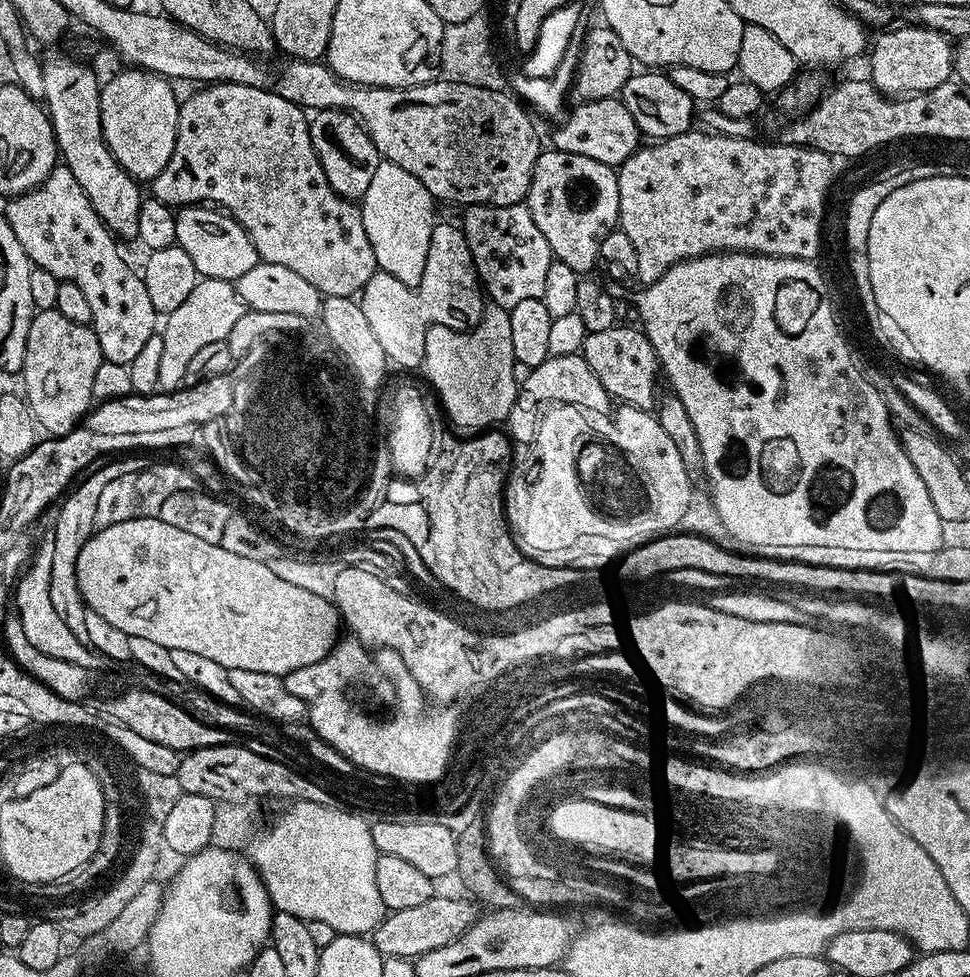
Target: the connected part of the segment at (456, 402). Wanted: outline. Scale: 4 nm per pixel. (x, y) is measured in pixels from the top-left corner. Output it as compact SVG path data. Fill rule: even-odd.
M489 305L479 323L467 332L436 325L427 330L423 371L428 371L449 418L460 428L484 430L499 425L499 420L507 421L508 411L518 399L514 362L510 318L505 308Z

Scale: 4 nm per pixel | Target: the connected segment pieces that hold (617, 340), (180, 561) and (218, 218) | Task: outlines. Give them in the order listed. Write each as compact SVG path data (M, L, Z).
M615 326L598 333L587 333L584 340L582 355L586 366L594 370L598 382L607 390L613 401L629 404L652 412L658 403L656 392L656 375L661 375L660 359L656 357L654 346L647 334L639 327L621 328Z
M151 516L150 518L134 518L130 522L118 522L114 526L102 529L93 534L86 542L79 554L78 560L78 576L80 592L84 597L84 601L87 607L93 612L97 612L103 616L112 626L118 626L118 630L122 630L126 635L138 638L146 638L149 642L158 642L161 646L166 646L169 650L191 650L193 654L203 654L205 658L212 659L213 662L218 662L220 666L227 669L237 668L238 670L254 670L259 673L272 674L276 676L285 677L289 672L298 670L302 666L310 666L312 663L318 663L320 661L327 661L332 655L332 647L336 644L336 620L338 624L338 612L334 607L331 599L319 596L316 593L312 593L310 590L302 589L299 586L291 585L290 582L282 582L282 578L278 578L278 574L274 574L274 570L267 563L262 561L252 561L250 558L242 558L238 553L232 553L223 543L211 544L206 542L202 538L194 538L194 534L186 534L186 530L178 530L178 526L170 526L166 522L162 522L159 518Z
M215 206L181 207L176 212L176 243L190 254L190 262L194 262L197 273L209 280L234 282L242 278L246 270L254 270L254 266L261 263L254 242L250 242L244 227Z

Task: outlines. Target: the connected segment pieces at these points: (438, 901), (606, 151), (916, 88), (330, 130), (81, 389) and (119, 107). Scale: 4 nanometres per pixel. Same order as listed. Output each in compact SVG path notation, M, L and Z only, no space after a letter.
M432 895L418 906L409 906L406 910L389 911L384 919L372 929L370 939L381 956L403 956L415 958L438 946L446 946L461 936L477 920L477 905L471 899L455 900L452 896Z
M615 96L601 100L586 100L577 105L569 120L559 121L561 124L552 136L551 147L558 151L594 158L610 168L619 169L620 164L633 156L642 144L640 131L630 110L626 110L624 103Z
M911 22L901 23L901 28L897 26L889 27L881 31L880 36L871 41L870 56L872 52L872 73L870 79L872 85L885 96L899 98L901 96L912 96L915 92L925 92L934 90L934 86L942 86L949 83L954 76L954 44L949 37L935 32L929 28L922 28L919 24Z
M321 108L311 117L308 133L330 186L338 195L353 202L359 201L366 194L374 170L382 159L374 142L368 137L368 131L350 112L344 112L341 108Z
M55 308L45 312L37 311L30 322L30 334L26 338L26 358L22 369L24 376L23 395L28 402L28 409L36 417L36 423L45 433L52 436L64 436L71 432L85 419L88 404L93 403L94 373L101 362L100 343L95 332L86 324L72 322Z
M128 66L109 80L104 80L100 89L100 117L104 140L116 161L137 182L151 182L158 174L162 174L166 162L170 162L170 154L174 154L181 101L178 96L176 100L176 92L171 87L175 88L158 72L149 72L139 66Z

